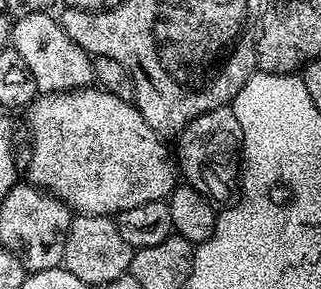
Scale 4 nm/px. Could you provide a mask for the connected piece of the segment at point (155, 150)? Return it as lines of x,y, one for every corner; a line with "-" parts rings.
87,86
65,92
47,92
39,95
34,103
30,105
28,115
30,115
30,132
34,135
34,153
31,154
30,161
24,164
25,179
33,184
35,188
40,188
43,192
49,192
56,199
61,200
70,209
71,213
83,216
113,217
117,213
128,210
132,206
140,206
144,202
166,200
170,193
174,191
176,187
176,168
172,163
171,153
170,156
166,153
166,148
162,145
165,144
163,137
157,136
152,130
152,126
148,126
148,122
144,122
140,110
131,101
122,100
101,87

